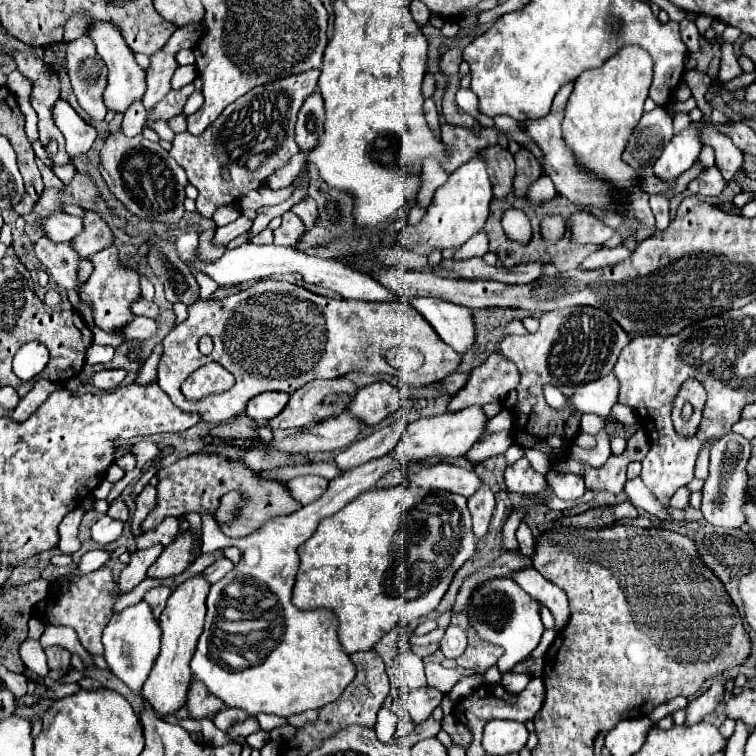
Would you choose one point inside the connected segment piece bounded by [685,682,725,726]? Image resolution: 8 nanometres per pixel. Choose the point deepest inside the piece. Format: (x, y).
(699, 708)

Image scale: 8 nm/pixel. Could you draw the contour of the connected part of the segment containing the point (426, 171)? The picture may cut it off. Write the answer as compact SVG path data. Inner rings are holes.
M434 159L424 161L422 166L423 184L416 197L416 205L426 210L434 192L448 180L448 174Z

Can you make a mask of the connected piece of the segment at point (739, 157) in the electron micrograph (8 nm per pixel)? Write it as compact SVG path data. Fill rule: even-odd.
M713 126L701 130L701 146L711 146L715 152L715 166L721 170L723 178L729 182L743 168L743 152L731 142L727 134Z

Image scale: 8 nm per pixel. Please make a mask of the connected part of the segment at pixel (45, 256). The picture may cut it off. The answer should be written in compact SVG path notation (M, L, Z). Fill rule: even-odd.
M39 238L35 242L35 254L39 262L45 266L45 270L55 278L55 282L65 290L75 290L79 286L77 282L77 266L79 260L77 252L65 242L65 244L49 244L49 240Z

